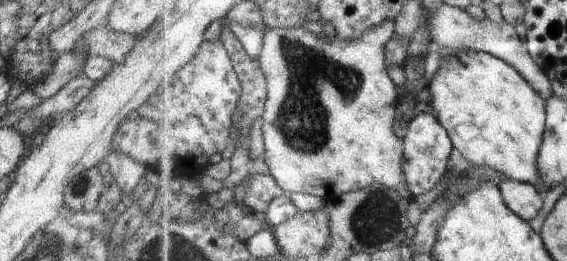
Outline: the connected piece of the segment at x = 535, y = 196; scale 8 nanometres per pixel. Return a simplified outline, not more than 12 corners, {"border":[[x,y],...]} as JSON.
{"border":[[508,178],[501,189],[509,207],[529,222],[544,207],[534,184]]}

